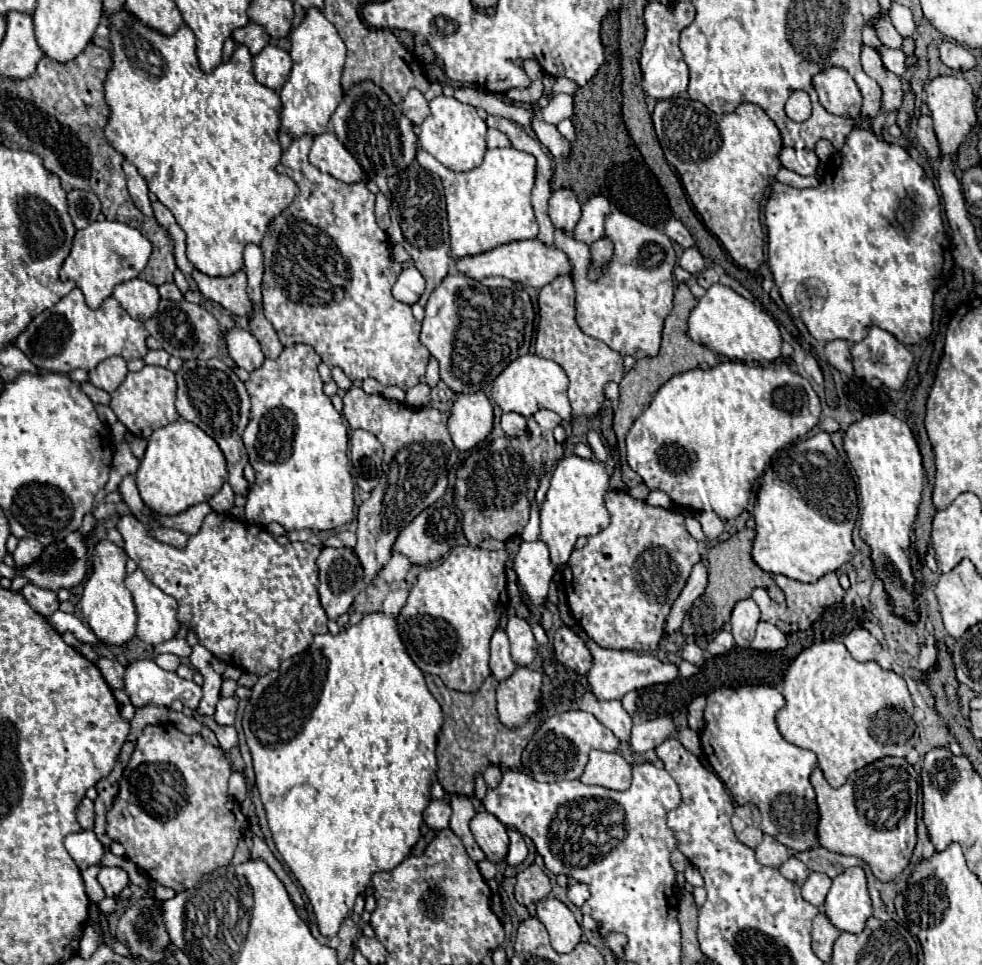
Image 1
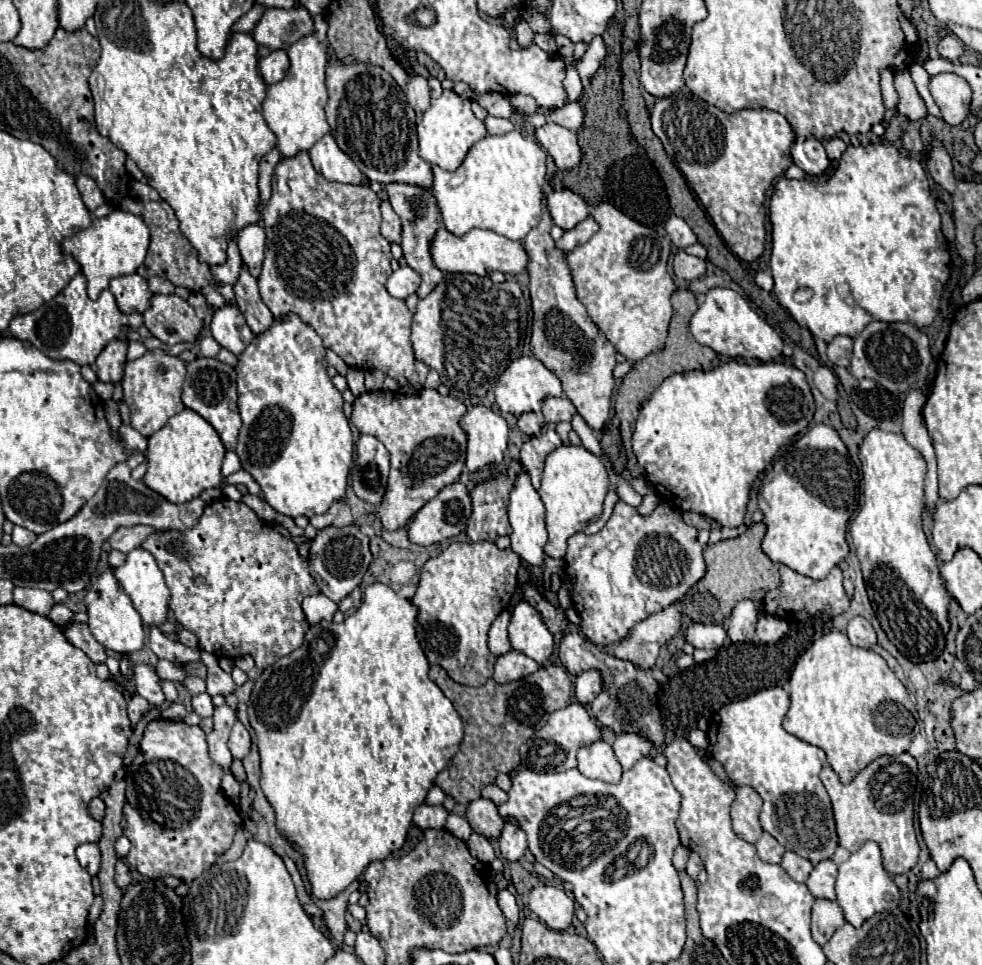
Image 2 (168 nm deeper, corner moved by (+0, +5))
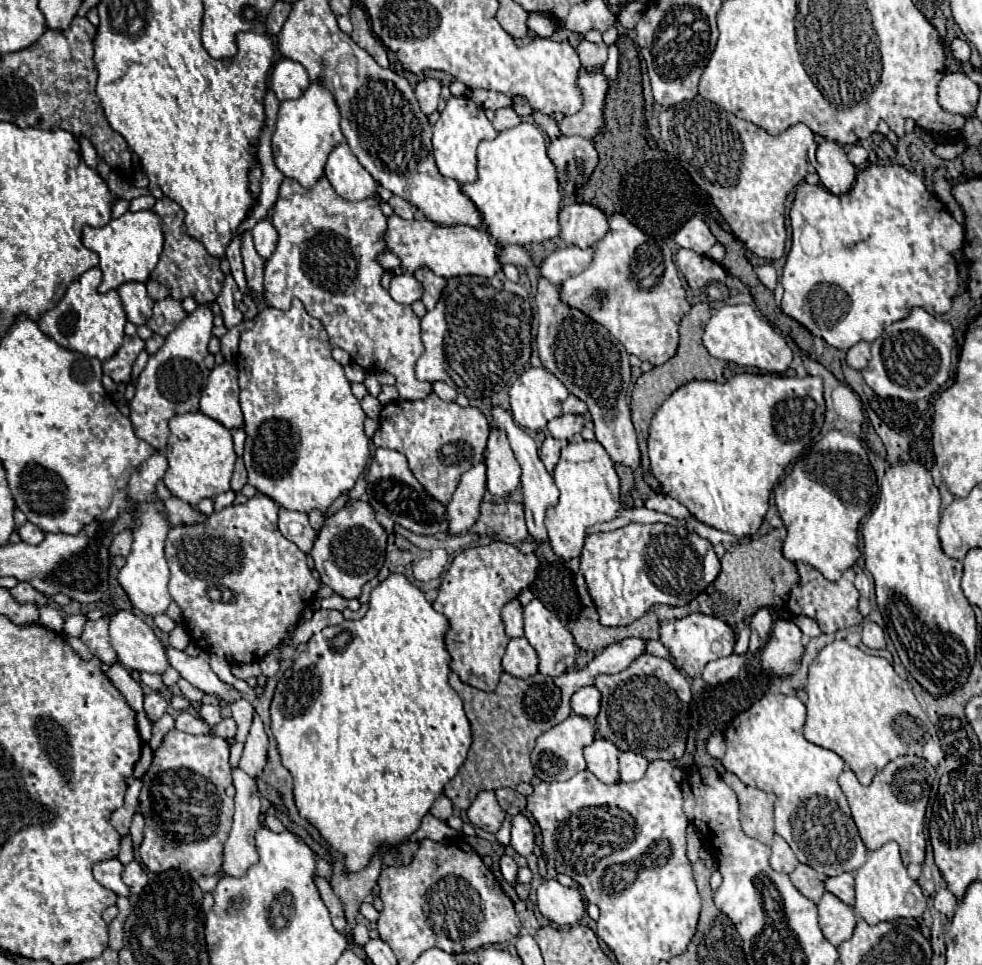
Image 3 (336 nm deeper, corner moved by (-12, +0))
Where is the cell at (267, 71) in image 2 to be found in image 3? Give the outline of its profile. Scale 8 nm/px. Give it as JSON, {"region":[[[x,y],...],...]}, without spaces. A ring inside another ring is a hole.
{"region":[[[282,59],[276,63],[270,79],[272,91],[276,93],[278,101],[286,99],[298,99],[310,85],[310,77],[304,69],[304,65],[292,61],[292,59]]]}

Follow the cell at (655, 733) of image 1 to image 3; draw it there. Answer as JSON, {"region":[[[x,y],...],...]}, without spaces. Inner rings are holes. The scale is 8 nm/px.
{"region":[[[632,751],[620,753],[618,763],[620,763],[620,781],[622,781],[622,783],[638,781],[640,777],[644,777],[646,767],[648,767],[648,761],[646,761],[644,757],[632,753]]]}

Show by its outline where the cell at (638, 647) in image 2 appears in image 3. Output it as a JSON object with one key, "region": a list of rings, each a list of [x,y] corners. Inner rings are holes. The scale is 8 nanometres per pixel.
{"region":[[[622,639],[608,645],[602,653],[598,653],[584,669],[566,671],[560,677],[548,677],[536,673],[528,679],[516,679],[508,673],[502,673],[496,691],[486,693],[464,685],[456,673],[450,673],[450,685],[464,701],[464,711],[472,729],[472,745],[468,751],[468,759],[458,769],[458,773],[446,783],[444,795],[458,809],[468,809],[480,789],[500,789],[512,787],[518,783],[530,783],[534,777],[534,769],[530,763],[530,751],[536,743],[536,737],[562,723],[570,715],[570,697],[580,687],[594,685],[594,679],[604,673],[620,673],[626,669],[638,655],[644,653],[642,639]],[[524,685],[524,691],[522,691]]]}

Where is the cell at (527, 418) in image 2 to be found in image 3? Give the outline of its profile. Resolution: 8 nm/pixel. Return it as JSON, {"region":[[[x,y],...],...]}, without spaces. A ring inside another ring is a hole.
{"region":[[[562,415],[554,421],[548,423],[548,431],[552,433],[552,437],[556,439],[574,439],[580,435],[580,431],[584,429],[588,417],[586,415]]]}

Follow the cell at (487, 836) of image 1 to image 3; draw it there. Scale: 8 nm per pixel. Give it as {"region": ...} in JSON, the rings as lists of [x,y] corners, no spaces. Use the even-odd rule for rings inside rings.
{"region":[[[480,791],[472,805],[466,809],[466,815],[474,827],[490,833],[496,833],[504,821],[504,811],[496,801],[494,791]]]}

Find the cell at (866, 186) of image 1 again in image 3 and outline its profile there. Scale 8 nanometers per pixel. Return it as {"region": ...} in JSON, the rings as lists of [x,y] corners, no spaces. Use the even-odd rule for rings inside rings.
{"region":[[[872,163],[856,175],[854,185],[844,195],[832,195],[820,185],[804,183],[796,189],[790,223],[792,249],[780,279],[784,287],[780,309],[828,345],[848,351],[858,341],[872,343],[882,335],[886,325],[908,317],[912,307],[922,307],[932,315],[950,309],[952,295],[958,291],[958,271],[952,249],[962,245],[964,229],[946,207],[942,211],[942,203],[928,193],[924,181],[906,167],[898,163]]]}

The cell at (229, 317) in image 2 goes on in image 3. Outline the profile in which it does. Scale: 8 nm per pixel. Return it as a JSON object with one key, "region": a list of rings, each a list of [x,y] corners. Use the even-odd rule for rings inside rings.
{"region":[[[226,275],[224,281],[222,281],[222,291],[216,297],[216,303],[220,305],[220,311],[222,311],[226,327],[234,327],[234,325],[242,323],[242,313],[238,309],[240,301],[242,301],[242,293],[240,293],[234,277]]]}

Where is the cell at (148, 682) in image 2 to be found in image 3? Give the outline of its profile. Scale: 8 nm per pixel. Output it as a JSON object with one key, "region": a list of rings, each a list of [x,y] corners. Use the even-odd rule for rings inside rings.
{"region":[[[154,691],[154,693],[148,693],[148,695],[144,697],[144,713],[146,713],[146,717],[150,719],[150,723],[158,721],[160,715],[166,713],[166,707],[168,707],[166,699],[160,697],[160,693],[156,693],[156,691]]]}

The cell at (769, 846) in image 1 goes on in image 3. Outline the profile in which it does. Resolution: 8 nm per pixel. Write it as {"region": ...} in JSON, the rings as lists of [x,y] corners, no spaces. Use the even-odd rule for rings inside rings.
{"region":[[[774,835],[774,845],[772,845],[772,855],[770,855],[770,867],[774,871],[782,873],[792,873],[798,867],[800,861],[796,861],[796,855],[792,853],[790,845],[780,837]]]}

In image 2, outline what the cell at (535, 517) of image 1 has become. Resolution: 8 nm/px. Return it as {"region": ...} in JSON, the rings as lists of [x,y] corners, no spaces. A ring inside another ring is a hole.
{"region":[[[548,428],[542,436],[536,436],[528,442],[524,442],[520,450],[520,460],[528,468],[528,474],[532,478],[534,490],[540,488],[540,478],[544,472],[544,460],[546,456],[560,446],[560,436],[556,434],[554,428]]]}

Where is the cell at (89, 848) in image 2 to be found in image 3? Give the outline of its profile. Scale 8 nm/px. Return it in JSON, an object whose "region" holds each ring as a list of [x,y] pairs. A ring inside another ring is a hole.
{"region":[[[110,859],[110,861],[102,861],[94,867],[94,877],[96,881],[114,891],[116,895],[122,895],[122,897],[128,897],[130,895],[130,889],[124,885],[122,881],[122,873],[124,873],[124,865],[118,861],[118,859]]]}

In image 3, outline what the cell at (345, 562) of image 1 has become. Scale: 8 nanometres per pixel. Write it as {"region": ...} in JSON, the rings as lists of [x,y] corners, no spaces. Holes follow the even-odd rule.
{"region":[[[348,501],[340,511],[324,519],[324,525],[314,541],[312,559],[322,583],[346,599],[358,599],[362,585],[372,581],[384,565],[386,539],[388,535],[376,521],[376,511],[370,507],[370,503]]]}

